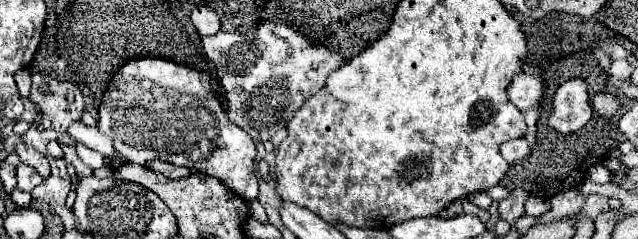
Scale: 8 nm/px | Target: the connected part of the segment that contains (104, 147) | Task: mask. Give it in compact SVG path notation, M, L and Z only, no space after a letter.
M77 121L69 127L67 133L75 143L81 143L93 151L99 151L105 157L113 157L117 153L113 147L113 141L107 135L103 135L97 127L85 127L81 121Z

